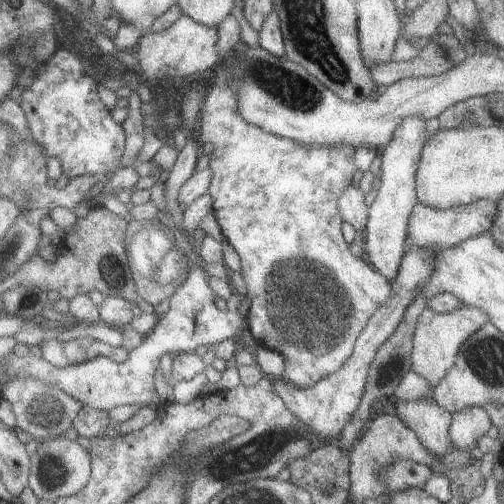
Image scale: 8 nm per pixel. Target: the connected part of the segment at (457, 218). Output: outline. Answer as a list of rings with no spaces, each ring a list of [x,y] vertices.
[[[481,199],[468,205],[457,205],[450,209],[431,208],[417,203],[410,214],[405,243],[414,249],[424,246],[450,247],[489,231],[497,214],[497,202]]]

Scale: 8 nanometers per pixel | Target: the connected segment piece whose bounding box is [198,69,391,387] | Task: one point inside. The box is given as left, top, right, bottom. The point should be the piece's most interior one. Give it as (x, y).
(275, 199)

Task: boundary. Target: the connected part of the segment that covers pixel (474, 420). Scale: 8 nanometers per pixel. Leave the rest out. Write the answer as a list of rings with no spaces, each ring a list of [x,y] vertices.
[[[470,407],[452,413],[448,438],[454,449],[469,451],[477,447],[476,442],[492,428],[490,416],[484,407]]]

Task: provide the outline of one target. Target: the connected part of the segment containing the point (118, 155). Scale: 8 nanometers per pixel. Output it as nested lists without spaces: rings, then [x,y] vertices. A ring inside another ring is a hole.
[[[60,47],[55,54],[40,68],[34,76],[34,82],[26,86],[22,92],[19,104],[27,118],[28,132],[36,142],[38,150],[44,152],[47,160],[58,158],[62,164],[63,174],[70,180],[72,177],[83,175],[98,176],[114,172],[120,166],[125,150],[125,131],[122,124],[117,124],[110,110],[104,106],[98,97],[97,80],[86,71],[80,56]]]

